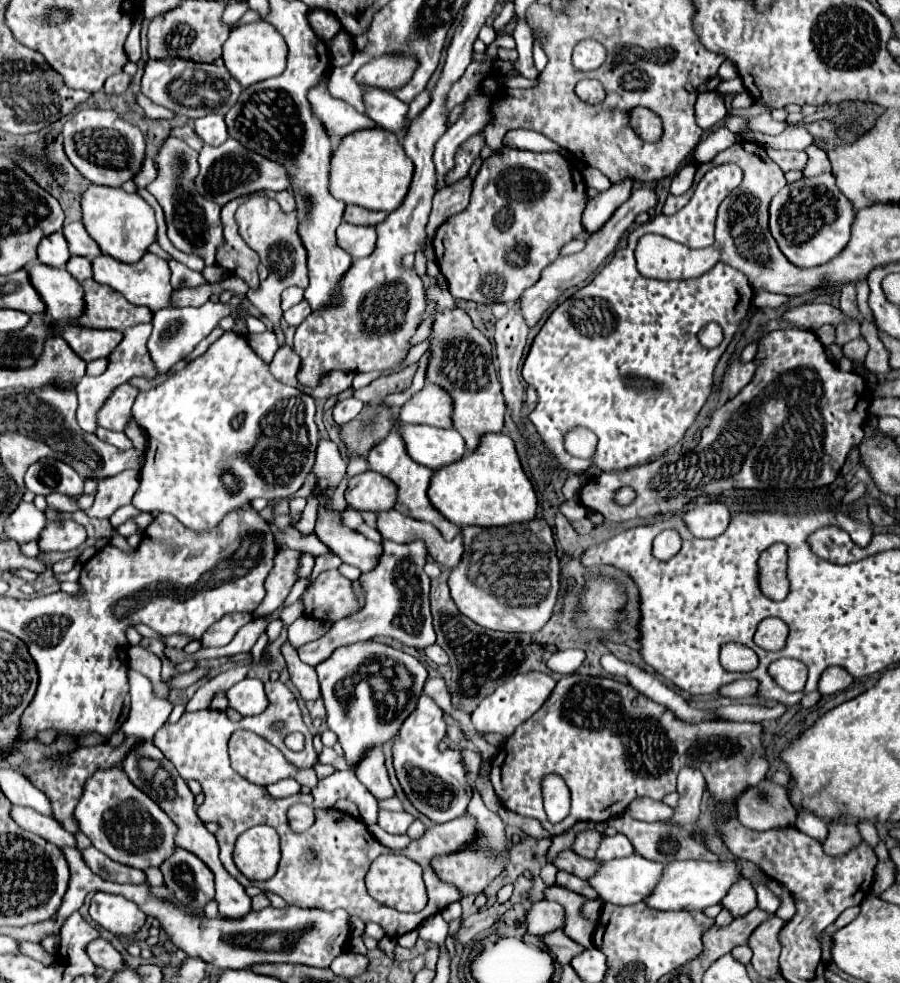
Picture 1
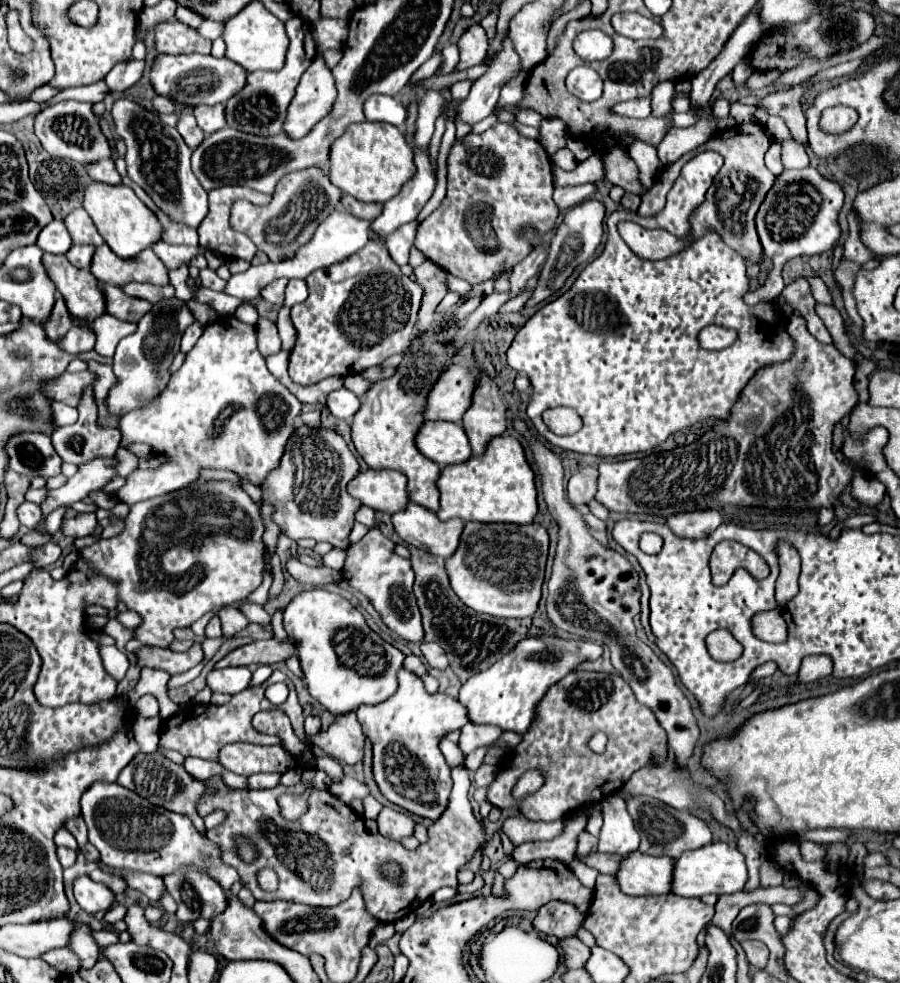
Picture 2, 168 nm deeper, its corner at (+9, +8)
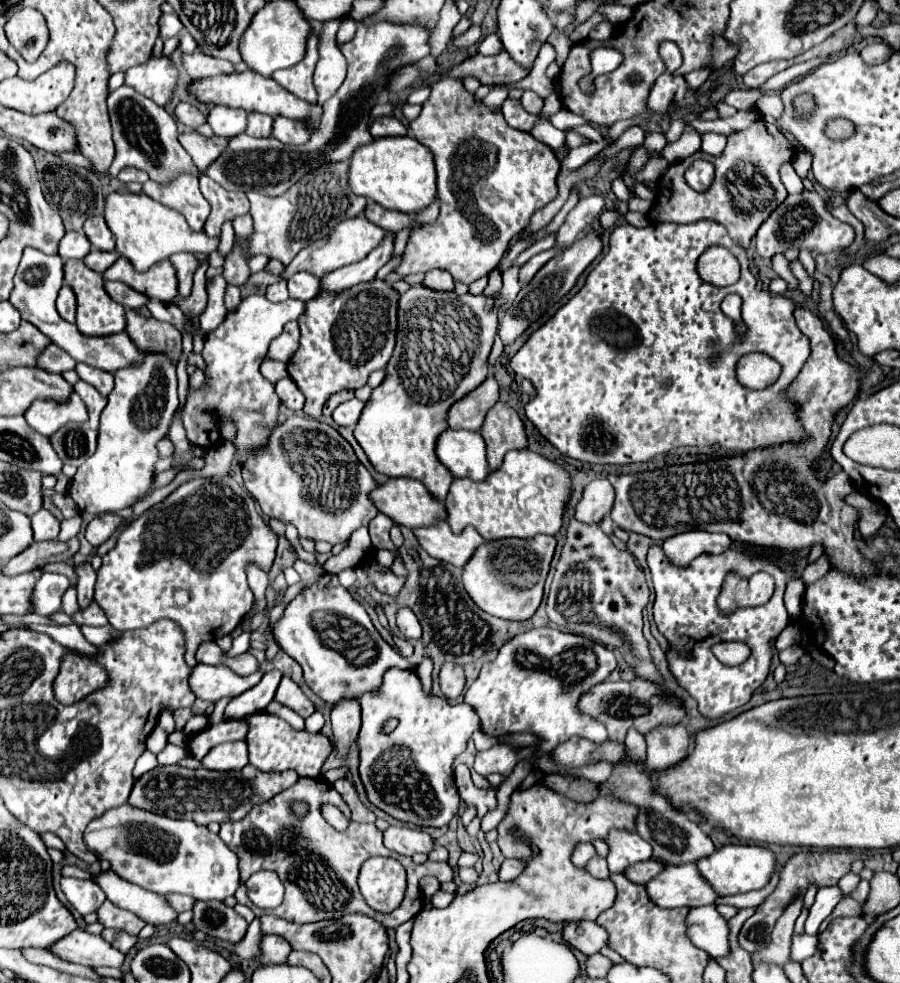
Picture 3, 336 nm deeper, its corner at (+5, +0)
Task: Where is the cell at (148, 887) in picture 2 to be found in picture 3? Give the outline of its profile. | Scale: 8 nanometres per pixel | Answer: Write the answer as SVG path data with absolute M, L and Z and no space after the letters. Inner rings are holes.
M166 894L164 898L168 900L168 904L170 904L176 912L190 910L190 908L192 908L192 902L196 902L196 900L192 900L190 896L180 896L180 894Z

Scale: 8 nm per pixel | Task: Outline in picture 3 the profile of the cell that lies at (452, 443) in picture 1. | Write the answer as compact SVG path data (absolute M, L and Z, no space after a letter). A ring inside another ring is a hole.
M444 430L436 440L438 460L452 472L454 478L484 480L488 476L486 446L478 432Z

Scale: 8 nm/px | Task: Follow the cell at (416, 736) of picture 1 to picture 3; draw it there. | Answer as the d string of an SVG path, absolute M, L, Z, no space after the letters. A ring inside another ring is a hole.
M388 670L384 674L384 682L380 686L380 694L364 694L364 698L358 700L362 706L362 728L358 734L358 746L360 746L360 776L368 792L368 800L390 814L396 820L410 822L416 826L448 826L450 820L458 814L460 806L460 794L454 782L454 770L452 762L454 758L464 752L466 742L470 740L474 730L480 728L478 714L468 706L466 702L448 704L446 698L440 698L436 694L428 694L422 688L422 682L418 676L410 670ZM388 718L398 718L398 726L392 734L380 734L380 722L386 722Z

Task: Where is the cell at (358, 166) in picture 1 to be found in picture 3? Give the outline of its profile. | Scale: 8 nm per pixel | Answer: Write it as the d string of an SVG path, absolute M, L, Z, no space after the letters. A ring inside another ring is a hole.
M410 134L376 138L354 150L348 168L348 186L354 194L374 200L386 210L416 214L436 198L436 170L432 154Z

